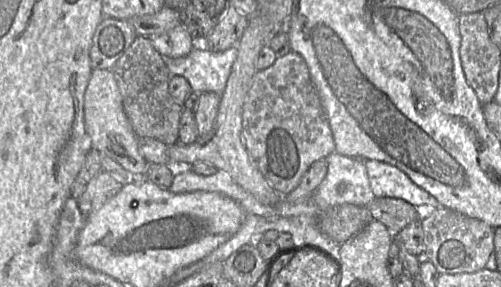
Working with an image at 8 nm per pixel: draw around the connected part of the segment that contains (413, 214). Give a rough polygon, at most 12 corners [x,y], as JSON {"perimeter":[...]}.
{"perimeter":[[375,197],[366,207],[394,235],[422,216],[399,198]]}

